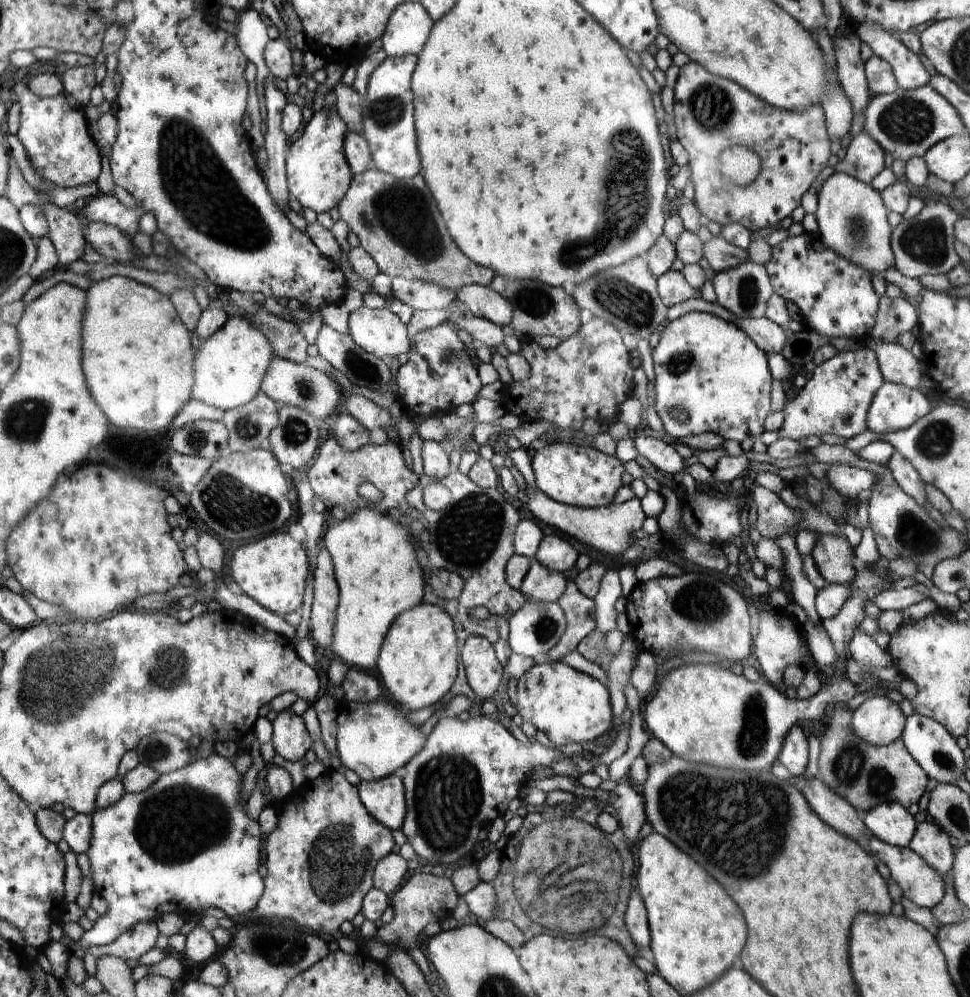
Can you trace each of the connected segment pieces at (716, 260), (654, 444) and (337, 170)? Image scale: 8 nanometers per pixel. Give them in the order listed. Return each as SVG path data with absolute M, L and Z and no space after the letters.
M721 236L703 244L703 257L708 260L710 268L717 273L740 266L750 260L747 250L726 242Z
M641 431L633 432L634 444L639 454L649 460L657 470L679 476L687 466L686 460L668 443L660 439L642 437Z
M319 105L308 114L302 127L302 135L289 146L286 157L287 187L302 207L320 214L336 208L350 186L353 172L344 156L343 144L347 126L334 108Z

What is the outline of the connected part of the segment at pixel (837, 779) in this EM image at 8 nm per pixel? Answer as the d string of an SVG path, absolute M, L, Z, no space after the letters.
M846 703L832 704L834 711L831 723L821 738L819 753L819 773L830 790L845 798L855 809L863 814L876 805L888 801L899 802L907 809L918 804L924 791L931 786L930 778L922 767L912 758L904 741L896 739L888 746L874 746L852 734L850 728L853 711Z

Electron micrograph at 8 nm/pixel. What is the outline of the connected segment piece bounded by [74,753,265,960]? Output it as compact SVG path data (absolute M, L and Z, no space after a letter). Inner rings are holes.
M212 753L205 759L198 759L188 763L184 768L159 775L156 782L141 793L126 793L116 804L102 810L94 810L90 816L92 819L91 845L87 855L90 858L93 879L87 884L94 890L94 894L100 896L108 905L106 916L100 917L92 927L86 931L83 937L77 941L74 954L84 960L85 950L88 947L103 947L113 943L122 932L130 930L137 922L159 921L159 918L167 913L188 914L202 913L206 909L215 908L223 910L228 917L246 915L257 906L260 897L264 894L264 877L259 872L263 861L260 859L261 828L258 821L254 821L246 813L245 802L241 799L243 787L243 775L236 770L235 764L230 759L222 758L219 754Z

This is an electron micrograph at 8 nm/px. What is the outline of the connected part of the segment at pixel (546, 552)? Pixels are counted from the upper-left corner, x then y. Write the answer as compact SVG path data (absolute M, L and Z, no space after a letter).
M560 533L545 536L536 551L534 560L548 571L572 574L579 557L571 541L564 540Z

